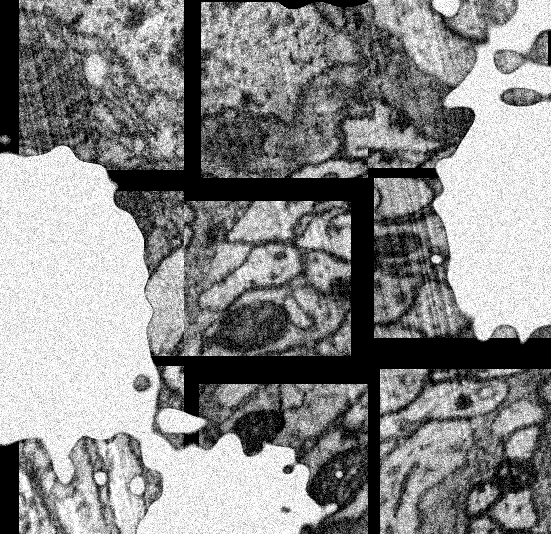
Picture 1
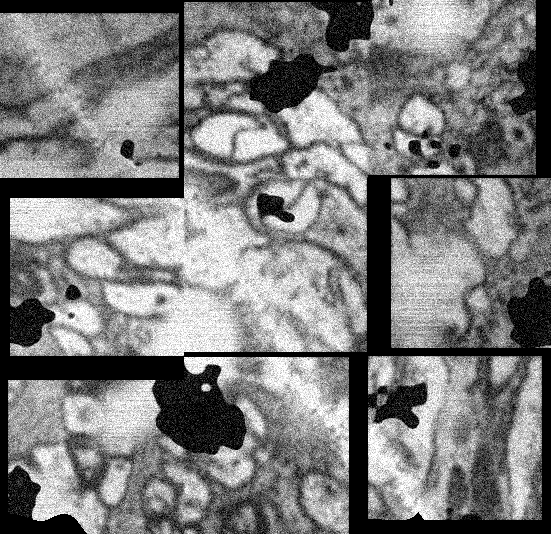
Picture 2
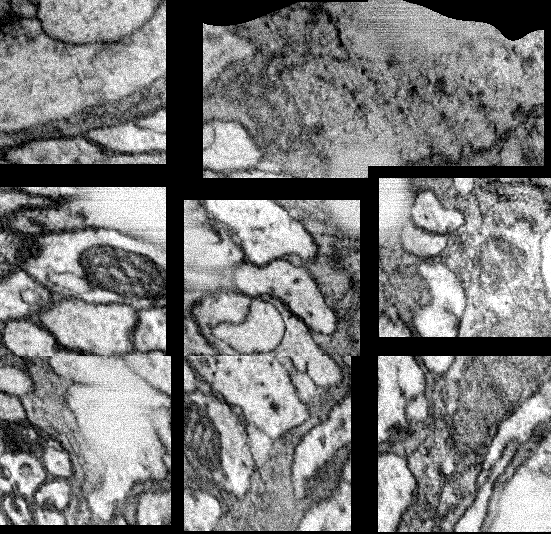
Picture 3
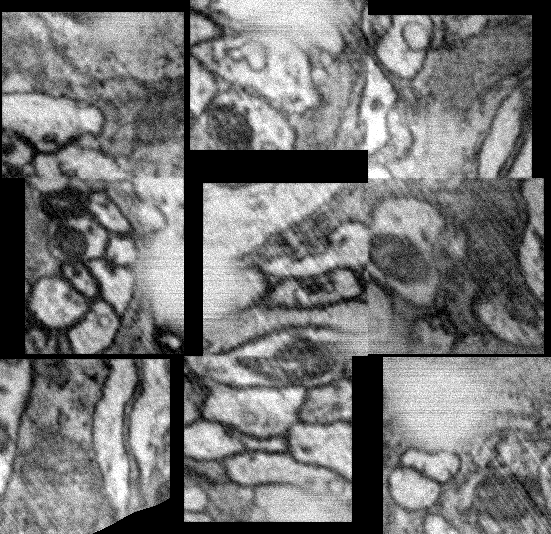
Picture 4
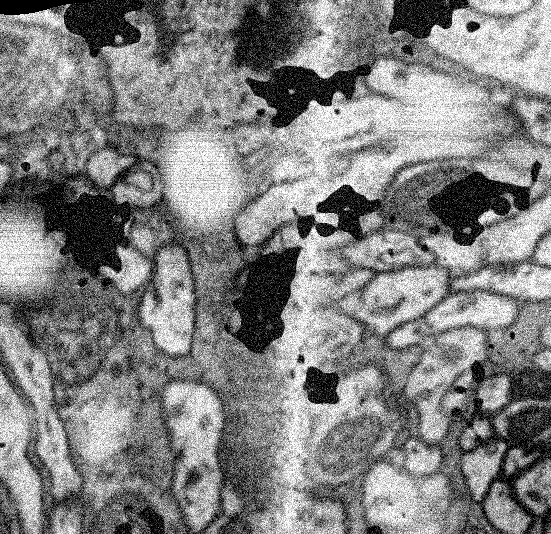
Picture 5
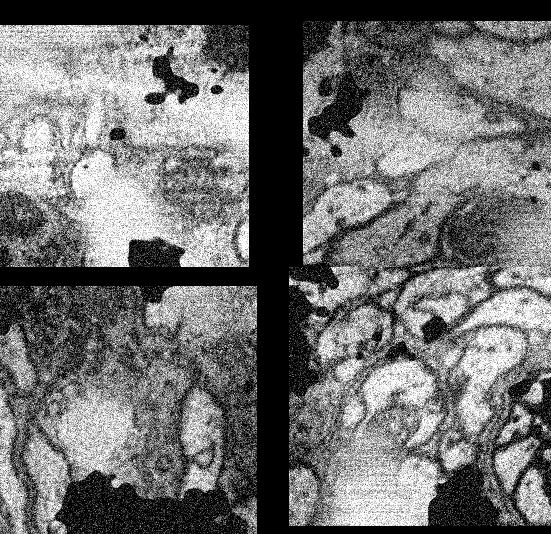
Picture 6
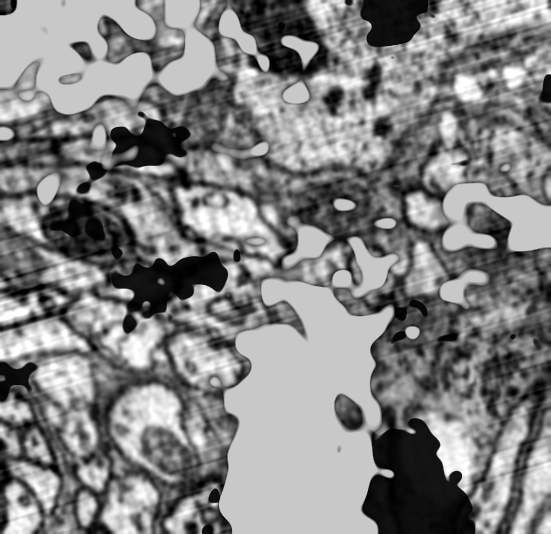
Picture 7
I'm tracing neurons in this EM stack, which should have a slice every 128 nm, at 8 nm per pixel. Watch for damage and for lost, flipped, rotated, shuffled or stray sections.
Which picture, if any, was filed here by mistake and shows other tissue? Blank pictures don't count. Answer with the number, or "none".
none

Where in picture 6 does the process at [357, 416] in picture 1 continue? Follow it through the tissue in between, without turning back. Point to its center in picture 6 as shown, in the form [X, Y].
[473, 282]

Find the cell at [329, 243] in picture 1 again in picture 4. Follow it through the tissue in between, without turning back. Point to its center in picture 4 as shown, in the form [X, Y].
[24, 154]

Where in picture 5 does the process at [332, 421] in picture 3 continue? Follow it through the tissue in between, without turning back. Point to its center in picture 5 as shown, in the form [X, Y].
[168, 310]

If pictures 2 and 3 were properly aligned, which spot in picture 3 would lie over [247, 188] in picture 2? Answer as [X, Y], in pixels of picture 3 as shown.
[214, 308]

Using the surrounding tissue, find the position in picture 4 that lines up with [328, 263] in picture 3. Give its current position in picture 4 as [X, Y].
[138, 145]

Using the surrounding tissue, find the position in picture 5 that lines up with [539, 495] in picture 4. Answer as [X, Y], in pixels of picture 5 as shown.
[16, 208]

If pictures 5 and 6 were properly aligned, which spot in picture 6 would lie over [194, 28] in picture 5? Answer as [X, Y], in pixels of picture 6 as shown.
[156, 39]

